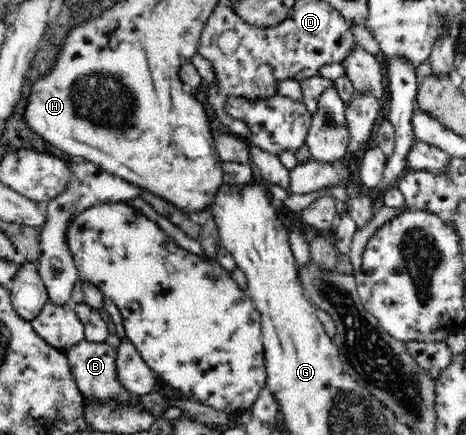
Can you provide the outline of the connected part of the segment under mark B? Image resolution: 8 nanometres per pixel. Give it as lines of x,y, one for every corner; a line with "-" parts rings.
86,339
80,340
76,346
72,346
70,350
66,350
66,357
70,363
70,371
76,379
76,386
84,397
91,400
104,401
109,397
119,401
119,404
139,406
139,395
129,393
124,390
124,386
120,384
120,379
116,375
116,349
108,345
106,342
88,342

